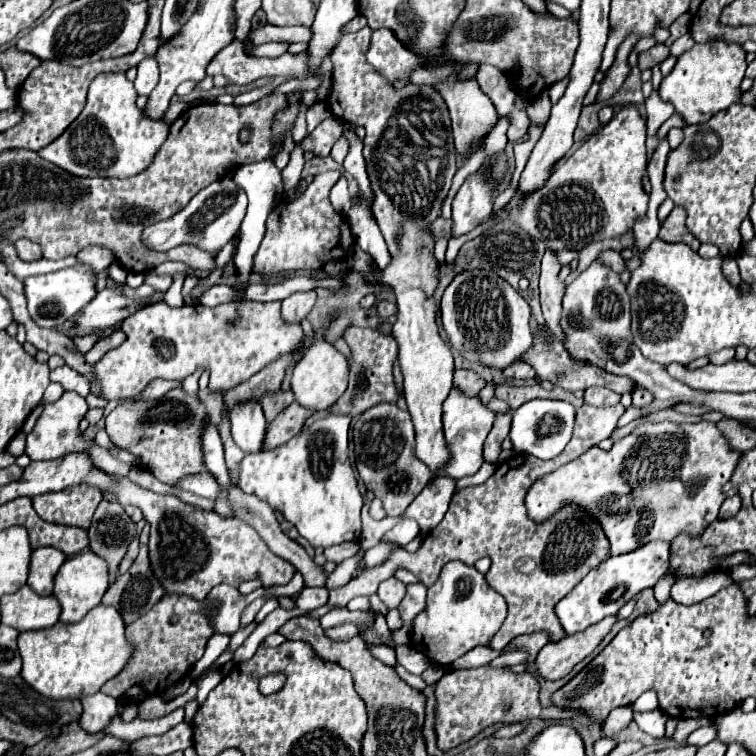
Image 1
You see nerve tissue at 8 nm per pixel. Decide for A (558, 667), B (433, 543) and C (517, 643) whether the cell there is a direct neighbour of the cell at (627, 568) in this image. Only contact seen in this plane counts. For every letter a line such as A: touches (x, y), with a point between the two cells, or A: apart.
A: touches (592, 624)
B: touches (569, 592)
C: apart

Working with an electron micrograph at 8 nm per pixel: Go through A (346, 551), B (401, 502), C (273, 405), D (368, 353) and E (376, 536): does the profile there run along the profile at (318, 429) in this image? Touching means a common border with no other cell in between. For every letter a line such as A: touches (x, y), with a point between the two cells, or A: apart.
A: touches (340, 543)
B: touches (355, 470)
C: apart
D: touches (341, 414)
E: touches (360, 523)

